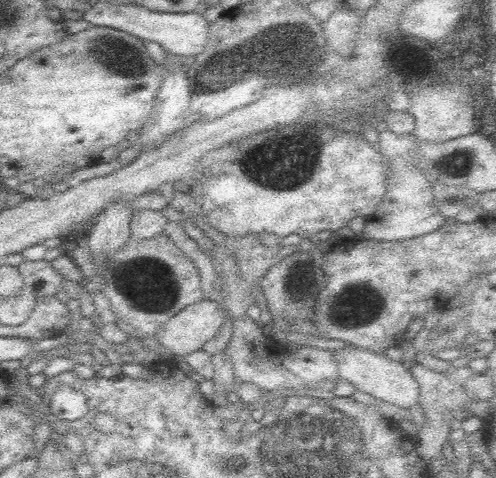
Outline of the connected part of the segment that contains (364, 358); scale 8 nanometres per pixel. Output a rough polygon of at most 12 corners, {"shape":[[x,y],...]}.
{"shape":[[352,345],[332,350],[337,376],[388,404],[418,406],[402,360]]}

